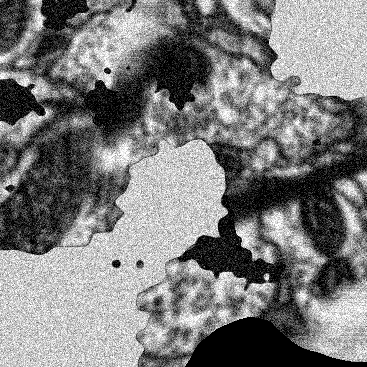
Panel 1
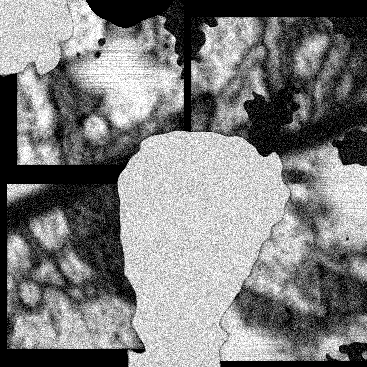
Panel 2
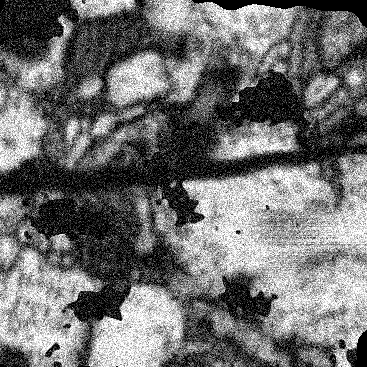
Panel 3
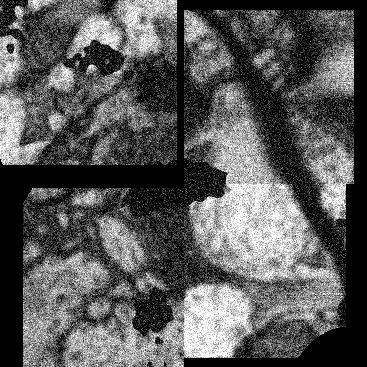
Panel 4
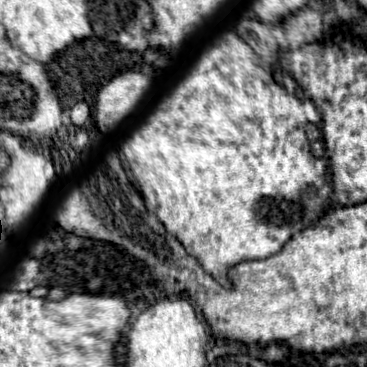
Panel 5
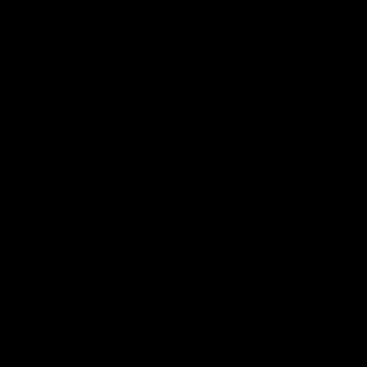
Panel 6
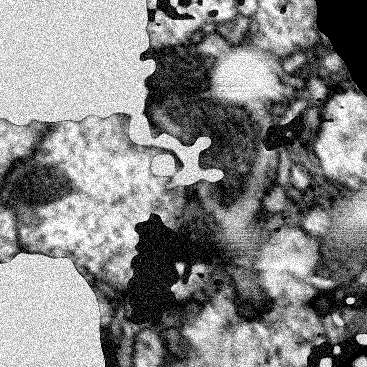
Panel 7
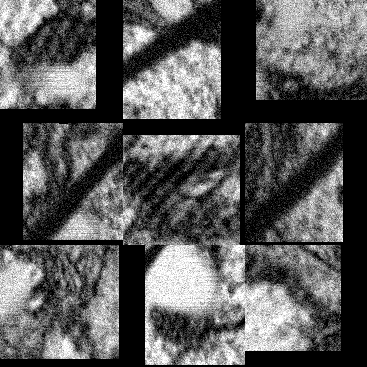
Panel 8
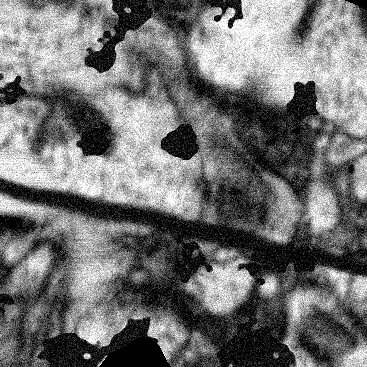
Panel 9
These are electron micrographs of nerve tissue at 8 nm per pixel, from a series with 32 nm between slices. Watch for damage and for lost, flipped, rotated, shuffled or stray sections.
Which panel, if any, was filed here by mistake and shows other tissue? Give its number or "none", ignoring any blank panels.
1

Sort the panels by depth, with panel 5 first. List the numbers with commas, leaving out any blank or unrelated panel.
5, 8, 9, 3, 7, 2, 4

